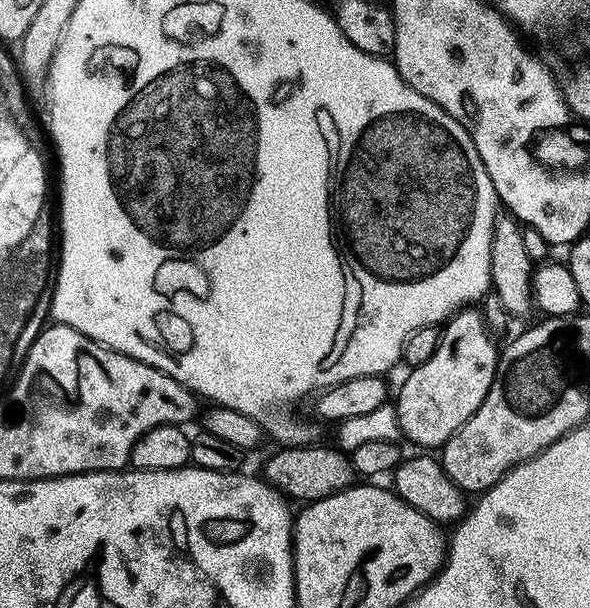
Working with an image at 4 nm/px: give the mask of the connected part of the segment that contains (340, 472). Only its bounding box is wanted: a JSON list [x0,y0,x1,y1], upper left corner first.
[263,445,355,503]

